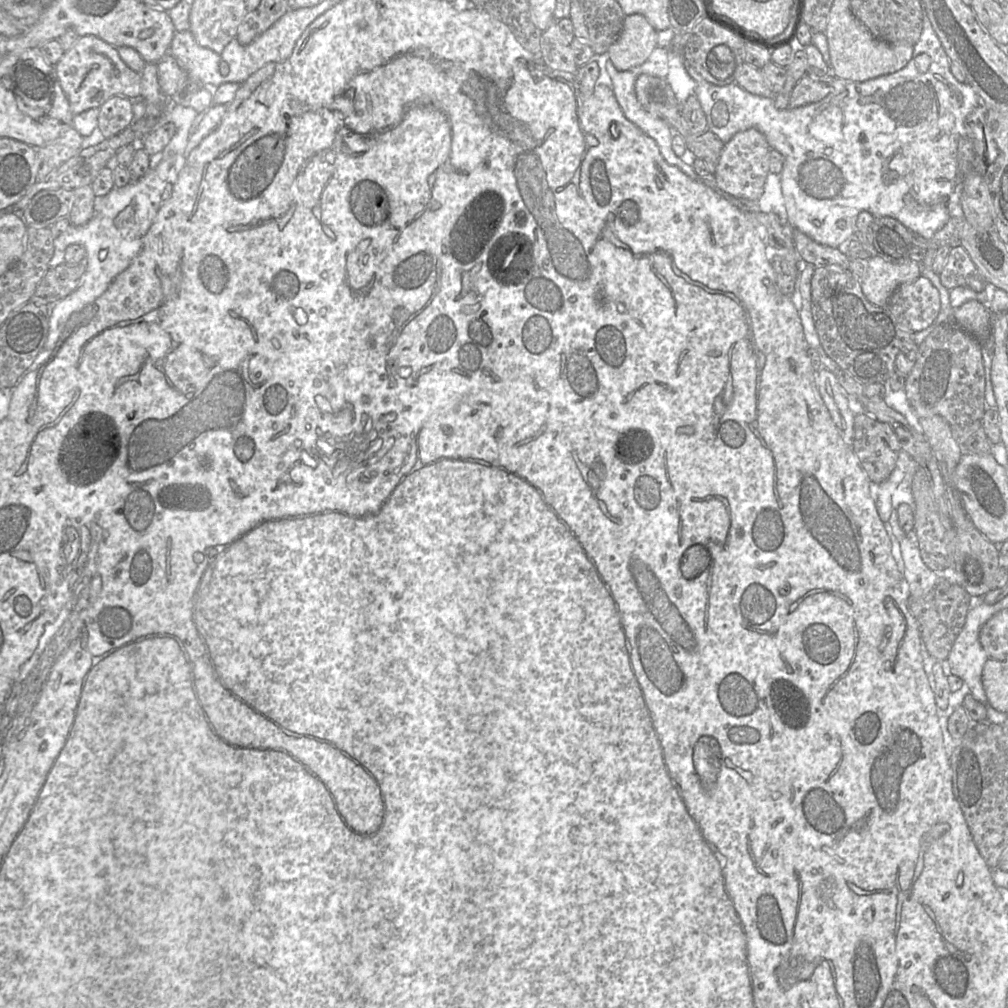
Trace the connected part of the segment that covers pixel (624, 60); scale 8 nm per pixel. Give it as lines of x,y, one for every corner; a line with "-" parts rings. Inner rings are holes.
641,14
625,17
618,39
607,51
609,60
619,71
642,65
657,47
657,31

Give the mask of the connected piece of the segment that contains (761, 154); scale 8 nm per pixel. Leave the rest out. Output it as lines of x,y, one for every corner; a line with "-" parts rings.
755,128
736,133
724,147
719,156
715,173
717,190
724,196
738,199
758,200
764,192
769,170
770,146
765,136

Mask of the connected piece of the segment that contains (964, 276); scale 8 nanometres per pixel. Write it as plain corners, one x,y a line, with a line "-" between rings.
962,245
951,249
947,262
940,273
940,279
948,290
967,287
976,292
983,292
989,285
980,275

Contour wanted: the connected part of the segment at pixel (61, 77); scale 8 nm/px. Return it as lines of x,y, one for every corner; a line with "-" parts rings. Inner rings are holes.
94,35
79,37
55,64
55,73
73,115
99,108
113,96
141,99
141,74
123,62
116,47

